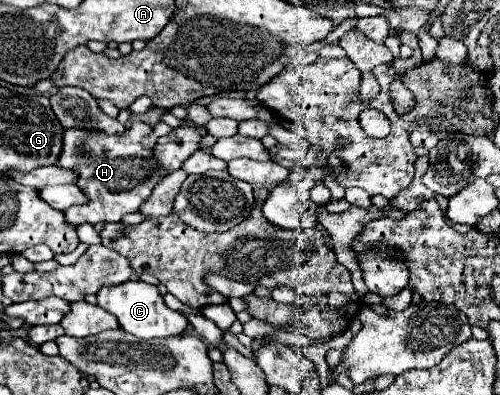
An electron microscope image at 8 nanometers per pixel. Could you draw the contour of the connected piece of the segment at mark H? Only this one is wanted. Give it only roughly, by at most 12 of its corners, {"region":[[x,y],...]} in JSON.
{"region":[[150,125],[120,135],[64,129],[56,167],[88,203],[68,225],[116,223],[166,177],[142,145]]}

